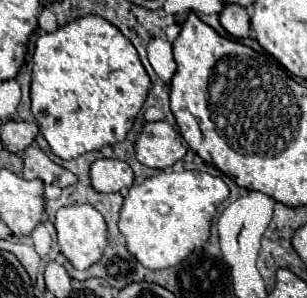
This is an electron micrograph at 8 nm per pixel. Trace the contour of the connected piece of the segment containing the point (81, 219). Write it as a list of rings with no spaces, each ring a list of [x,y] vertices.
[[[83,203],[83,205],[61,207],[55,217],[55,227],[59,235],[61,253],[73,263],[75,269],[89,269],[93,263],[99,261],[107,245],[107,225],[105,225],[103,215],[93,205]]]

